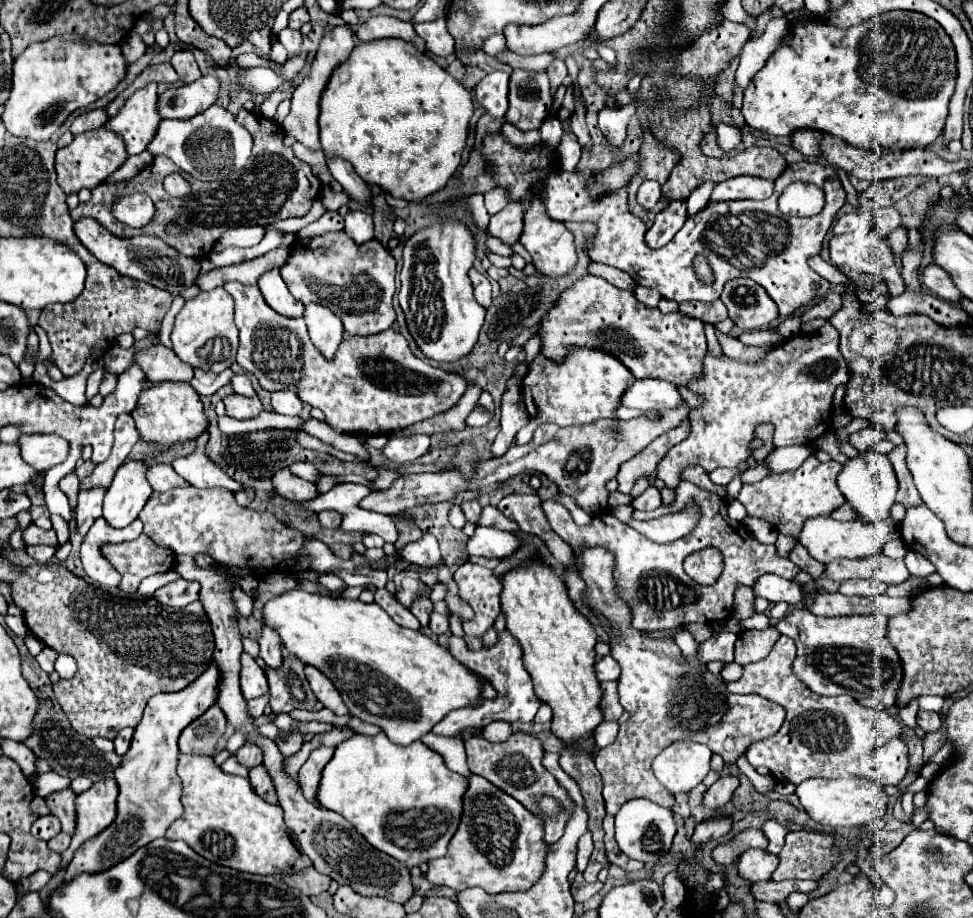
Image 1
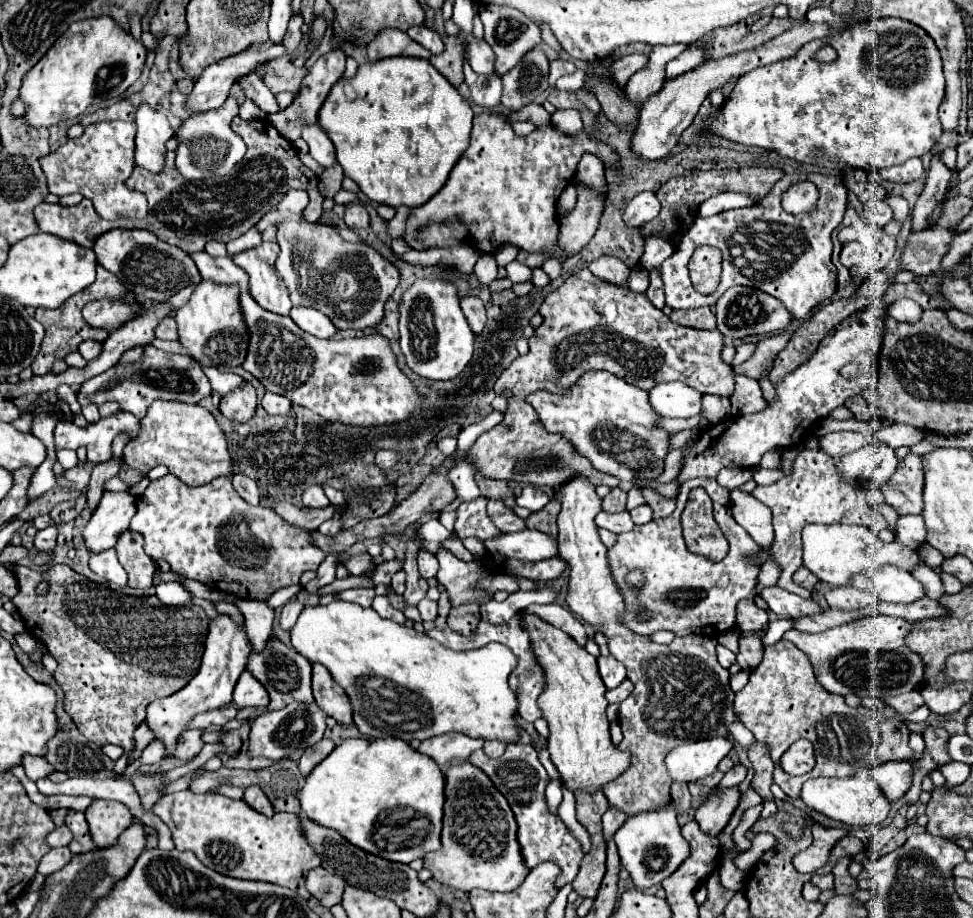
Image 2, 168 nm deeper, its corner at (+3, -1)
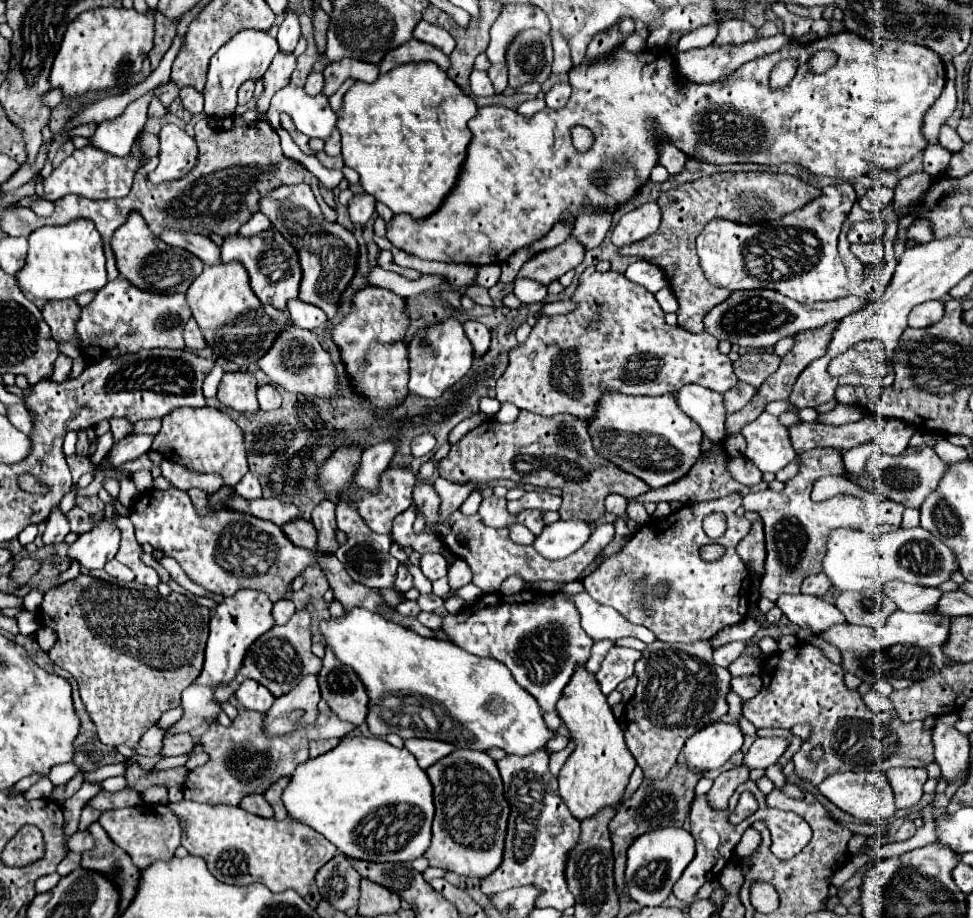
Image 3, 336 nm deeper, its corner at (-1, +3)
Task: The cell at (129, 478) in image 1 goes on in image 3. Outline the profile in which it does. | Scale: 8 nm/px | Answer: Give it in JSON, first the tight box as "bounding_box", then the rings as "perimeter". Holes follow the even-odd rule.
{"bounding_box":[68,509,122,569],"perimeter":[[[118,509],[110,519],[102,517],[92,531],[80,535],[70,545],[68,557],[78,559],[78,563],[88,569],[102,569],[106,561],[114,559],[120,547],[120,529],[116,529],[116,517],[122,517]]]}

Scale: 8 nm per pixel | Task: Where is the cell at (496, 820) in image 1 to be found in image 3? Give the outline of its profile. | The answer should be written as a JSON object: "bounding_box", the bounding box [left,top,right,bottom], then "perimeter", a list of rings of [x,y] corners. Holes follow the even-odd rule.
{"bounding_box":[424,749,510,877],"perimeter":[[[456,749],[426,769],[426,773],[434,785],[436,817],[432,845],[424,857],[430,861],[430,867],[440,867],[462,877],[488,877],[500,867],[510,813],[494,759],[482,751]]]}

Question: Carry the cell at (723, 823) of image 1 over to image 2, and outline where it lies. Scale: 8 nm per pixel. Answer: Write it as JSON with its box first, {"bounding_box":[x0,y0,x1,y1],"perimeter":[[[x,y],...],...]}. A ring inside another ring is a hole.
{"bounding_box":[694,787,740,837],"perimeter":[[[714,787],[712,793],[696,809],[694,819],[700,823],[700,829],[704,833],[710,833],[712,837],[716,837],[728,825],[732,813],[738,807],[738,801],[740,801],[738,787],[726,787],[726,789]]]}

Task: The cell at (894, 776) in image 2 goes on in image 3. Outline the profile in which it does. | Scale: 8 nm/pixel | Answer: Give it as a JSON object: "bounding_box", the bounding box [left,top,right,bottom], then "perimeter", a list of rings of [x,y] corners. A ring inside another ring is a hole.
{"bounding_box":[886,769,928,809],"perimeter":[[[888,769],[886,777],[892,785],[898,809],[916,805],[922,797],[922,785],[928,779],[926,769]]]}

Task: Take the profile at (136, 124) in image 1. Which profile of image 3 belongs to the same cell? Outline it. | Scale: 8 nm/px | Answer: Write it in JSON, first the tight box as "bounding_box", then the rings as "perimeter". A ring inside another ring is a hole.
{"bounding_box":[148,123,198,183],"perimeter":[[[166,123],[160,129],[160,153],[158,153],[158,167],[148,175],[152,183],[162,183],[162,181],[174,181],[180,179],[196,165],[198,159],[198,149],[196,141],[186,135],[180,127]]]}

